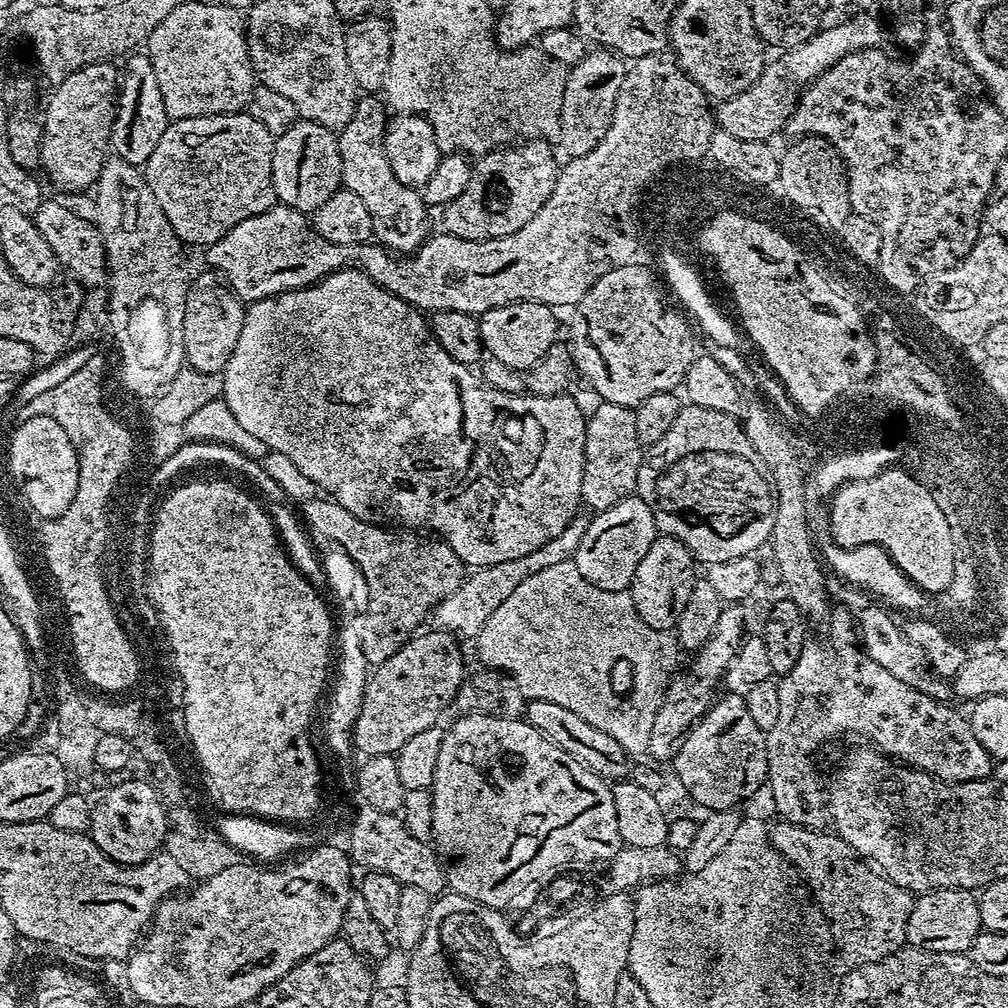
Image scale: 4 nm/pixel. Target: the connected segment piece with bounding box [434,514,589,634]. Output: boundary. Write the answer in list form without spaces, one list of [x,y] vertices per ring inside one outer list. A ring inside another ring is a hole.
[[[577,514],[572,517],[566,530],[562,530],[562,534],[558,534],[558,538],[550,538],[542,546],[538,546],[538,550],[534,550],[522,558],[514,558],[510,562],[498,562],[497,564],[488,564],[484,568],[476,568],[473,571],[473,576],[472,573],[467,575],[458,590],[446,597],[434,609],[434,620],[440,623],[437,625],[453,634],[479,633],[486,618],[490,618],[490,614],[494,614],[494,610],[498,610],[498,606],[502,606],[502,602],[506,602],[506,598],[510,598],[510,594],[514,594],[514,589],[522,586],[522,582],[526,582],[526,578],[530,578],[530,574],[538,574],[538,570],[546,570],[546,566],[558,566],[558,562],[566,562],[575,557],[578,542],[582,542],[582,534],[586,534],[588,529],[588,521],[587,515]]]

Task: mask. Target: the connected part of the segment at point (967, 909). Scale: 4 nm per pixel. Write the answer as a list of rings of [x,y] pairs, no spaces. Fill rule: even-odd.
[[[930,888],[915,897],[907,943],[914,948],[929,948],[935,952],[964,952],[982,931],[980,901],[971,888]]]

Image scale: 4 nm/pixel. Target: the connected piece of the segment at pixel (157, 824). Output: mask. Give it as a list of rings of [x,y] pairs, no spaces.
[[[124,780],[114,785],[92,809],[92,841],[119,864],[140,864],[149,860],[165,847],[164,839],[170,833],[165,801],[157,785],[145,780]]]

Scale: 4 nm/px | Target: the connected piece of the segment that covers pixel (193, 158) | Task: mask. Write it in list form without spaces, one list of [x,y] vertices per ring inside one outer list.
[[[249,118],[197,120],[191,124],[172,124],[164,141],[146,162],[150,194],[162,210],[166,222],[178,238],[192,250],[213,248],[238,226],[254,222],[277,211],[274,160],[277,141],[262,126]]]

